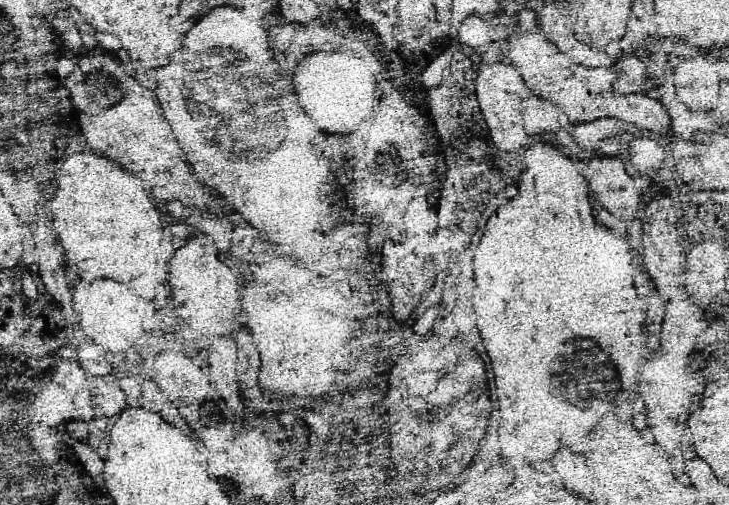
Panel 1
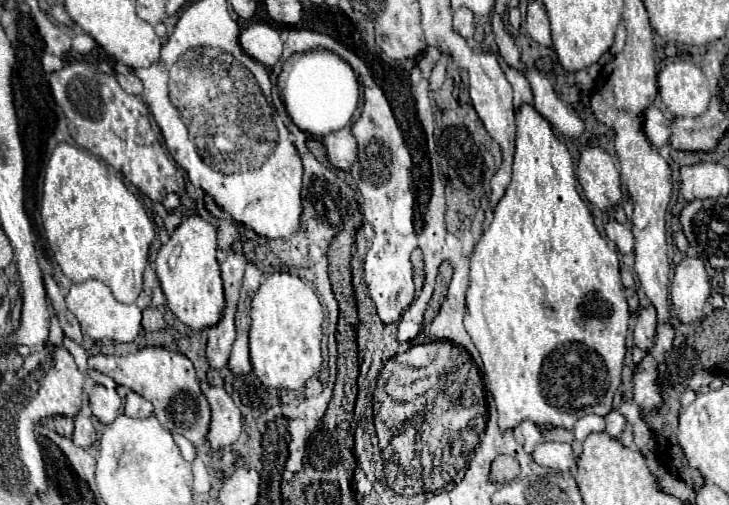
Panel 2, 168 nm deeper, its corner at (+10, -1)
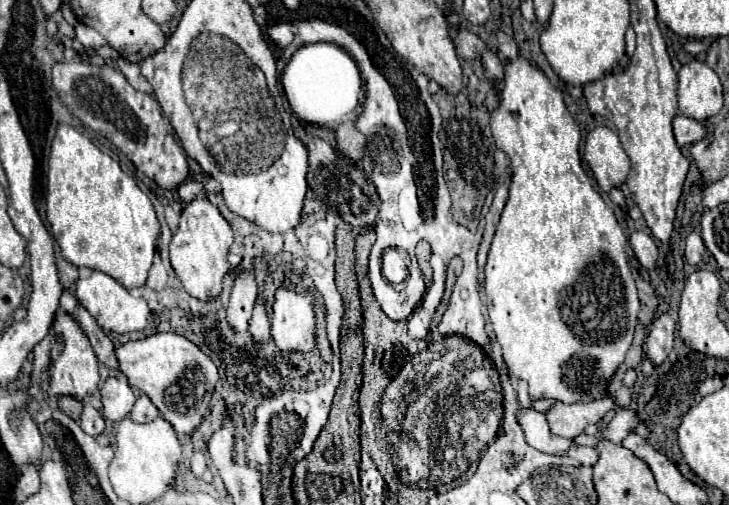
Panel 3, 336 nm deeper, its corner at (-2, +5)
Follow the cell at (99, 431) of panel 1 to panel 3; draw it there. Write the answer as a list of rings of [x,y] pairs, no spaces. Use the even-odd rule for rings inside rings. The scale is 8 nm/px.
[[[84,404],[84,412],[80,416],[80,426],[82,426],[82,430],[86,434],[90,434],[94,438],[100,436],[106,430],[106,424],[104,424],[102,414],[96,408],[92,408],[90,404]]]

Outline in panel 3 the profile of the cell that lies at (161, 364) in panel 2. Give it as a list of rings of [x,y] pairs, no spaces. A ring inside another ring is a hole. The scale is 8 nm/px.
[[[160,332],[144,340],[122,344],[120,348],[114,350],[114,354],[120,364],[120,372],[128,378],[128,384],[146,392],[146,396],[154,402],[154,406],[162,412],[162,416],[174,426],[178,436],[190,436],[204,422],[210,410],[210,400],[214,394],[214,384],[218,380],[218,370],[214,362],[196,344],[192,344],[184,336],[172,334],[172,332]]]

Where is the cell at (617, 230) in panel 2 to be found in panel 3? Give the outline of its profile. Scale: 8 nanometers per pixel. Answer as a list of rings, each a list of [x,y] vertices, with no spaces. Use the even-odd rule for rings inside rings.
[[[632,232],[630,234],[630,244],[632,244],[632,250],[636,254],[636,258],[640,260],[640,264],[646,268],[646,270],[652,270],[652,268],[658,268],[658,262],[660,262],[660,254],[658,254],[658,246],[654,244],[654,240],[644,234],[644,232]]]

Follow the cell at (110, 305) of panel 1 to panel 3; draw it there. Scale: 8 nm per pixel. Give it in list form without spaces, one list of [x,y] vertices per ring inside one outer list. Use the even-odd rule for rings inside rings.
[[[92,272],[88,278],[80,278],[76,282],[76,298],[106,332],[128,334],[136,330],[144,330],[150,318],[150,308],[146,300],[138,292],[126,290],[122,284],[118,284],[112,276],[104,272]]]

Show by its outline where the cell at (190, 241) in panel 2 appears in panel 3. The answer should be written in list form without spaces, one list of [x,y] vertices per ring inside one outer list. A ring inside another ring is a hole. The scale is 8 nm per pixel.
[[[194,198],[180,214],[180,224],[170,240],[170,264],[184,290],[202,302],[216,300],[222,294],[222,280],[232,270],[228,264],[228,248],[234,242],[232,228],[224,216],[206,198]]]

